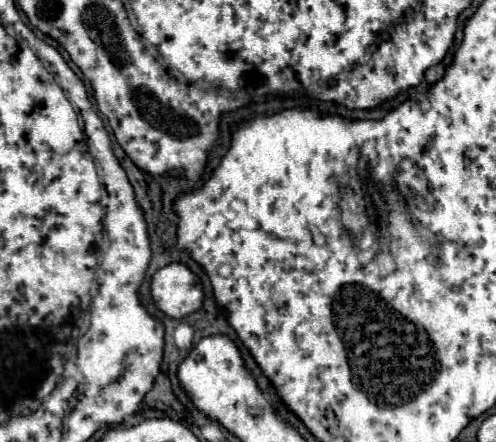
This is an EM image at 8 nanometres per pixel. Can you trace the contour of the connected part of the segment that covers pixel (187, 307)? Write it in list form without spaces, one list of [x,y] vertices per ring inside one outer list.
[[[168,264],[152,274],[150,294],[154,306],[168,318],[184,318],[202,306],[202,284],[182,264]]]

